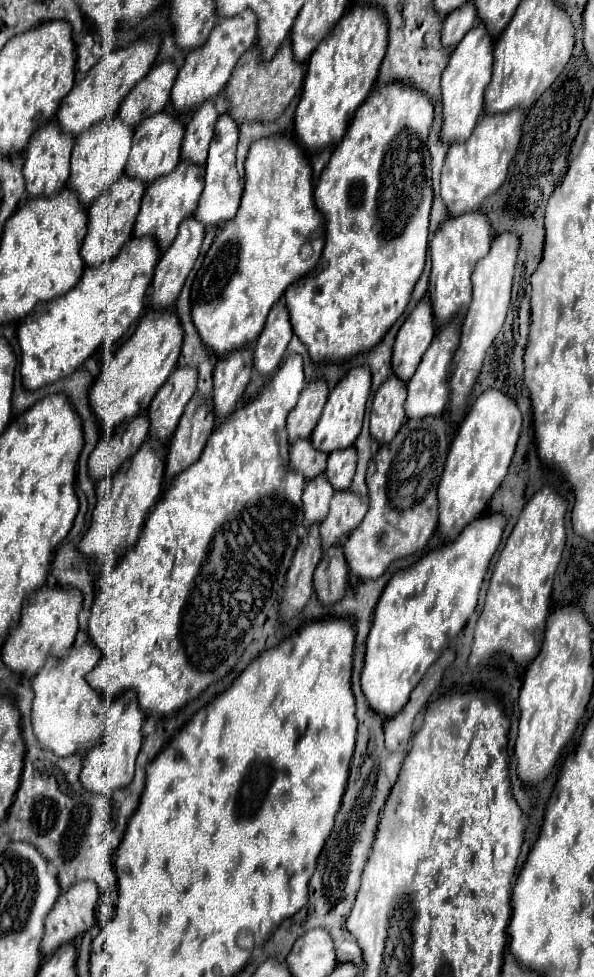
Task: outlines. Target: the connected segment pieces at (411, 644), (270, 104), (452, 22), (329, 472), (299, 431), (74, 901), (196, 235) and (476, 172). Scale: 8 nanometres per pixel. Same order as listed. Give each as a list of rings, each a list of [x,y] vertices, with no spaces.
[[[484,515],[466,525],[454,543],[428,553],[416,565],[398,571],[388,581],[376,605],[360,679],[366,701],[376,713],[388,719],[400,713],[428,667],[448,647],[450,639],[464,629],[478,605],[484,575],[502,541],[504,525],[504,515]]]
[[[284,41],[284,45],[276,51],[276,55],[270,61],[264,61],[258,53],[258,47],[254,45],[248,49],[240,61],[236,63],[226,87],[226,103],[228,103],[228,113],[236,119],[236,123],[244,121],[276,121],[284,109],[290,105],[298,89],[302,87],[302,67],[300,63],[294,61],[290,41]]]
[[[468,1],[444,17],[442,45],[456,47],[462,41],[462,37],[474,27],[474,23],[476,23],[476,9],[474,9],[472,1]]]
[[[348,447],[330,453],[324,475],[328,477],[328,481],[332,481],[336,491],[346,491],[352,483],[354,471],[356,471],[356,449]]]
[[[324,379],[312,381],[304,387],[296,407],[288,415],[286,431],[288,431],[290,443],[294,443],[296,439],[308,439],[310,437],[310,433],[314,431],[318,417],[324,409],[326,399],[328,399],[328,385]]]
[[[78,881],[72,889],[60,893],[54,909],[46,917],[46,933],[40,943],[42,955],[54,953],[60,945],[74,941],[86,933],[96,915],[94,905],[98,903],[98,889],[92,881]]]
[[[188,217],[180,223],[180,229],[178,229],[174,243],[166,249],[160,263],[156,265],[156,273],[152,279],[152,293],[150,293],[150,305],[154,309],[170,309],[176,303],[180,289],[182,289],[188,273],[192,271],[192,267],[200,255],[202,239],[204,239],[204,225],[200,225],[200,221],[196,221],[194,217]]]
[[[520,109],[498,115],[484,115],[468,141],[450,145],[442,169],[442,199],[452,217],[480,209],[480,203],[504,183],[510,161],[518,151],[522,123],[524,113],[520,113]]]

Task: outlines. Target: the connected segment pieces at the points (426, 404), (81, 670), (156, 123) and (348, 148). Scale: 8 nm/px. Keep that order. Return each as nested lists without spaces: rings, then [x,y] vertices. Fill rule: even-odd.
[[[456,319],[452,325],[446,325],[444,329],[438,331],[436,341],[432,341],[432,345],[428,347],[428,353],[424,353],[424,361],[420,361],[416,373],[412,375],[412,379],[408,381],[408,399],[406,399],[406,415],[412,419],[420,419],[420,417],[428,417],[428,415],[442,415],[448,401],[450,401],[450,391],[448,391],[448,367],[452,361],[452,355],[456,351],[458,339],[460,339],[460,321]]]
[[[92,643],[74,645],[68,649],[68,657],[64,657],[64,661],[60,661],[60,665],[46,665],[34,677],[34,681],[32,681],[32,689],[34,689],[32,729],[34,729],[34,735],[44,751],[50,751],[58,757],[68,757],[74,753],[86,753],[88,749],[92,749],[100,741],[102,731],[104,731],[104,717],[106,717],[108,705],[100,697],[100,693],[96,693],[86,681],[88,671],[92,671],[98,661],[100,661],[100,651],[96,649],[96,645],[92,645]]]
[[[156,113],[148,119],[144,119],[134,129],[132,139],[132,151],[126,165],[126,175],[136,177],[144,183],[152,183],[156,177],[162,177],[164,173],[170,173],[180,163],[180,147],[182,147],[184,127],[176,117],[170,117],[168,113]]]
[[[392,83],[372,89],[314,187],[314,203],[326,221],[324,251],[316,269],[294,281],[284,297],[294,333],[308,347],[310,357],[316,363],[338,363],[350,355],[376,347],[404,313],[412,297],[428,249],[432,167],[426,139],[432,115],[432,101],[412,85]]]

